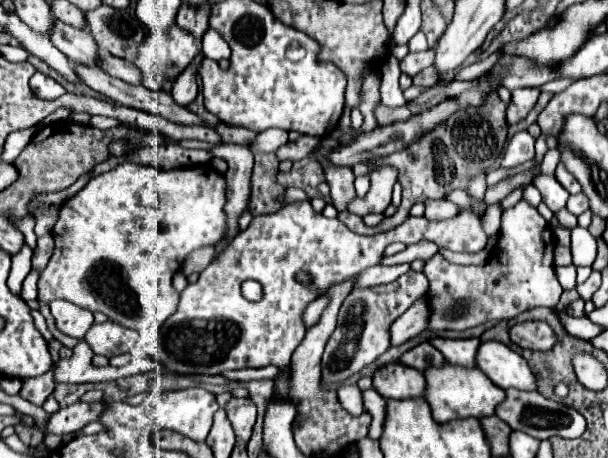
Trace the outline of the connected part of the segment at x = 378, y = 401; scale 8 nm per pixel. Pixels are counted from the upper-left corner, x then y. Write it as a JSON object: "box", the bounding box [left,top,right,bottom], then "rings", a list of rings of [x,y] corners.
{"box":[364,390,386,440],"rings":[[[366,390],[364,392],[364,408],[366,412],[372,416],[372,424],[370,424],[370,432],[368,436],[378,440],[382,430],[384,430],[384,418],[386,418],[386,400],[374,390]]]}

